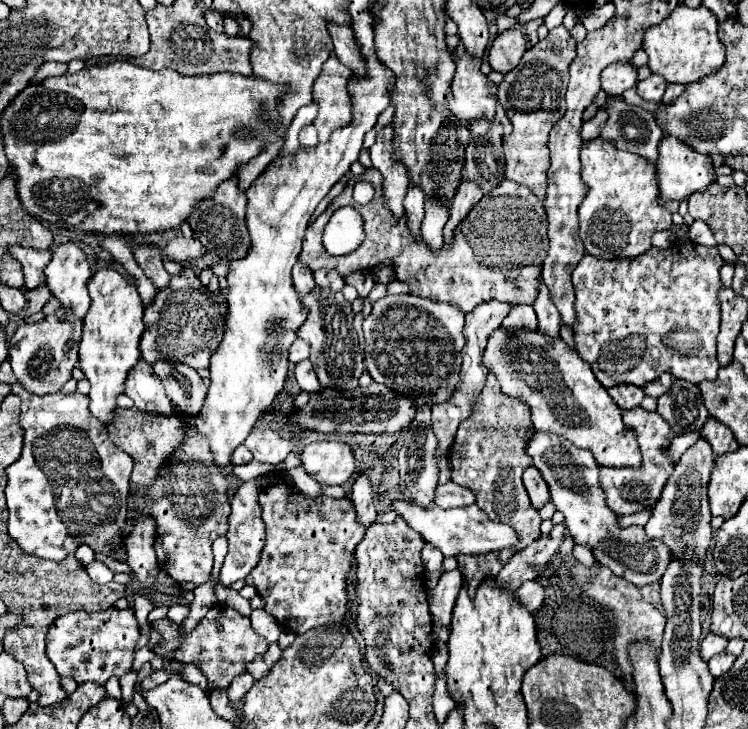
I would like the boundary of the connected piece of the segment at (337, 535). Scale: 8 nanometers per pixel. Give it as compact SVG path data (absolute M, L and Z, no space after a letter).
M278 480L268 484L258 498L262 506L262 520L266 524L266 544L260 554L260 562L246 576L246 584L254 586L264 598L264 610L272 614L284 630L294 634L304 634L328 622L340 622L346 614L346 578L352 568L354 550L366 534L364 524L356 520L356 510L348 498L318 496L318 500L308 498L294 490L292 484Z

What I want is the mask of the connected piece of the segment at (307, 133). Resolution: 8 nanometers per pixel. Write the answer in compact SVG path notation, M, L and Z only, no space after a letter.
M310 124L310 126L304 126L300 130L300 144L302 146L308 146L308 148L314 148L318 144L318 138L316 138L316 128Z

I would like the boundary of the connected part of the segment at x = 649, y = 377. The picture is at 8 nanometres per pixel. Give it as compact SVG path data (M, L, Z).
M688 238L676 240L668 248L652 246L648 252L640 254L636 260L604 260L604 258L596 258L596 256L586 254L572 272L572 282L574 282L574 288L576 288L576 314L578 314L578 320L576 320L572 330L574 330L574 336L576 336L574 338L576 350L578 350L580 358L586 360L592 366L592 372L598 378L598 382L604 388L612 388L612 386L618 386L618 384L646 386L648 382L652 382L654 378L658 378L664 372L670 372L676 378L682 378L682 380L688 380L688 382L694 382L694 384L700 384L704 380L716 380L716 374L718 374L718 368L720 368L720 362L716 358L716 336L718 336L718 326L720 326L718 290L722 288L720 266L722 266L722 256L718 254L716 248L696 244Z

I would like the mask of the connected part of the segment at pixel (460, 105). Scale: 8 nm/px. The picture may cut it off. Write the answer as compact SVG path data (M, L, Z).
M454 50L452 56L456 60L456 74L452 80L454 100L448 104L448 108L462 122L480 118L494 120L498 106L498 84L490 82L488 76L480 72L476 58L468 54L456 58Z

